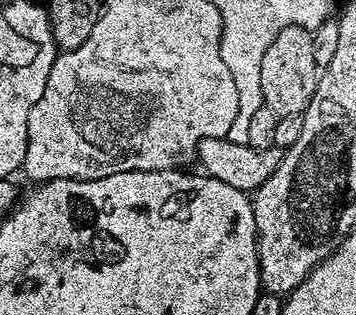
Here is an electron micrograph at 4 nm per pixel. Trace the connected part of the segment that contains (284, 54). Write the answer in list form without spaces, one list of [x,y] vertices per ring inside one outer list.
[[[285,26],[269,42],[265,58],[261,58],[261,94],[263,103],[273,114],[280,116],[302,116],[313,98],[321,67],[313,58],[312,33],[301,26]]]

